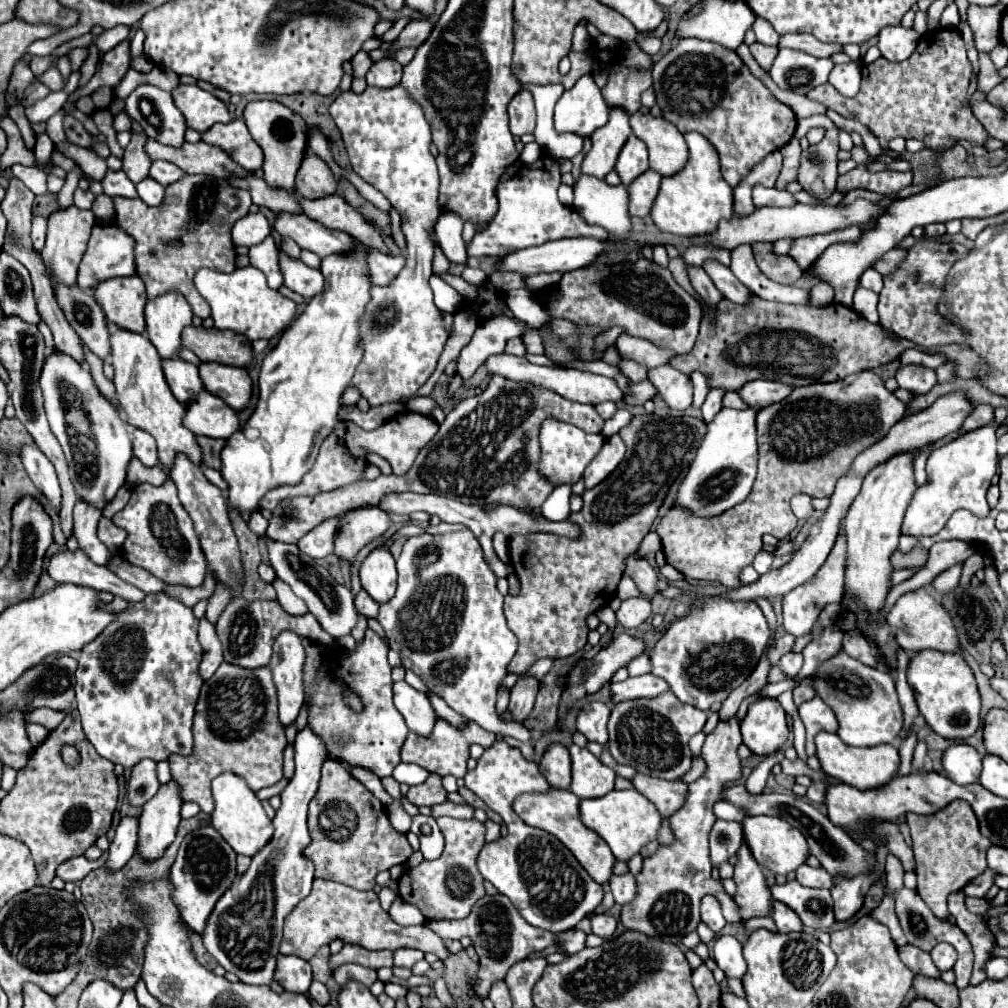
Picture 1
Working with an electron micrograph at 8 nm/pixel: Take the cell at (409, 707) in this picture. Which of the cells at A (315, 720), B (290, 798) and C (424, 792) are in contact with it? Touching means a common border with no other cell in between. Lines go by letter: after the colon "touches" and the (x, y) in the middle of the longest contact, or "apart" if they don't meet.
A: touches (398, 710)
B: apart
C: apart

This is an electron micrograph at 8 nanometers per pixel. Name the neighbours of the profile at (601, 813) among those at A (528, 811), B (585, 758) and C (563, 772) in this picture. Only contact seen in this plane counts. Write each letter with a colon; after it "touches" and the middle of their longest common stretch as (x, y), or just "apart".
A: touches (594, 831)
B: touches (597, 797)
C: apart

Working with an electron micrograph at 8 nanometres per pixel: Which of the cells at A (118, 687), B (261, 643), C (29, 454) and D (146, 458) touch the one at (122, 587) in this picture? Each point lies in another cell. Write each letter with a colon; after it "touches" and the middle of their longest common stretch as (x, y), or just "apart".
A: touches (138, 601)
B: apart
C: apart
D: apart

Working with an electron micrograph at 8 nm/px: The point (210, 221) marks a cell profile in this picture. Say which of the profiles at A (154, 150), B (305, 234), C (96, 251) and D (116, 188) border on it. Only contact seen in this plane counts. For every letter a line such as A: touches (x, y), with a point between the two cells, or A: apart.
A: touches (208, 175)
B: apart
C: touches (135, 242)
D: touches (125, 197)

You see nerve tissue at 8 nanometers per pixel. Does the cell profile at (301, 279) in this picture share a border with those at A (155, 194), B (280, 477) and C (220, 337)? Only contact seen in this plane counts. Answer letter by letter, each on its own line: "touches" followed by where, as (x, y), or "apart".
A: apart
B: touches (323, 285)
C: apart

